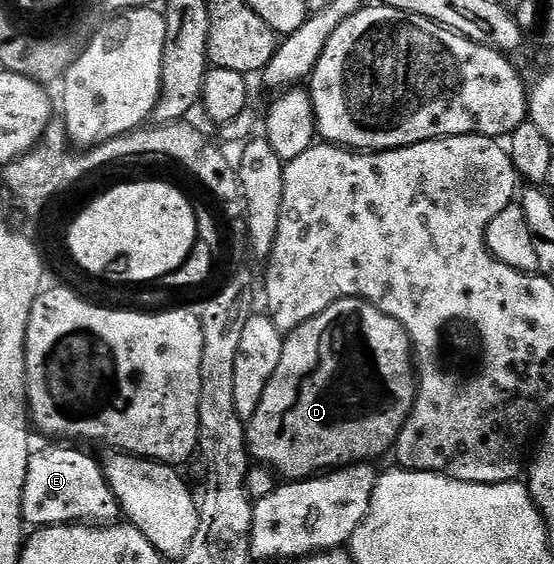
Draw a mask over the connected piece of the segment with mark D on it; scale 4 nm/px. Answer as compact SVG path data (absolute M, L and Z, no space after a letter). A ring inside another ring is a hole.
M340 299L335 301L335 305L323 309L323 313L311 317L311 321L288 332L283 345L283 357L279 360L279 369L275 369L275 377L271 377L271 381L267 381L267 390L263 393L263 401L259 401L259 409L255 409L255 417L251 417L247 421L245 441L250 456L258 464L264 465L276 473L282 480L312 479L314 475L328 473L339 467L377 461L373 459L379 458L384 451L392 452L397 438L401 436L403 425L409 420L409 415L413 411L415 400L417 400L417 377L413 361L413 346L403 325L399 325L399 321L387 317L387 313L383 313L365 299Z

